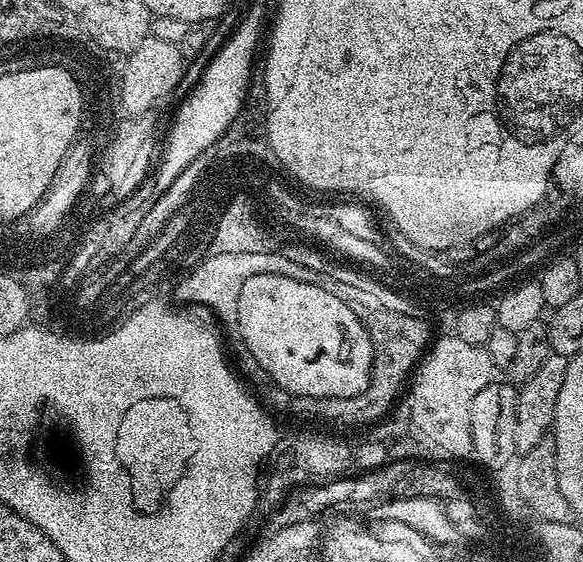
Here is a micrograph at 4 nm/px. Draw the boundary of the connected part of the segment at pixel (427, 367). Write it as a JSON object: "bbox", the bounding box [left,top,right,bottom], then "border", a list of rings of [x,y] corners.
{"bbox":[408,334,496,458],"border":[[[442,334],[429,345],[428,351],[418,361],[417,368],[412,373],[408,388],[414,392],[414,421],[417,425],[422,424],[422,434],[426,432],[422,440],[434,443],[439,448],[439,453],[450,458],[466,458],[473,453],[472,446],[472,402],[476,394],[484,390],[495,379],[496,369],[492,358],[483,345],[472,345],[469,342],[462,342],[460,338],[450,337]]]}

